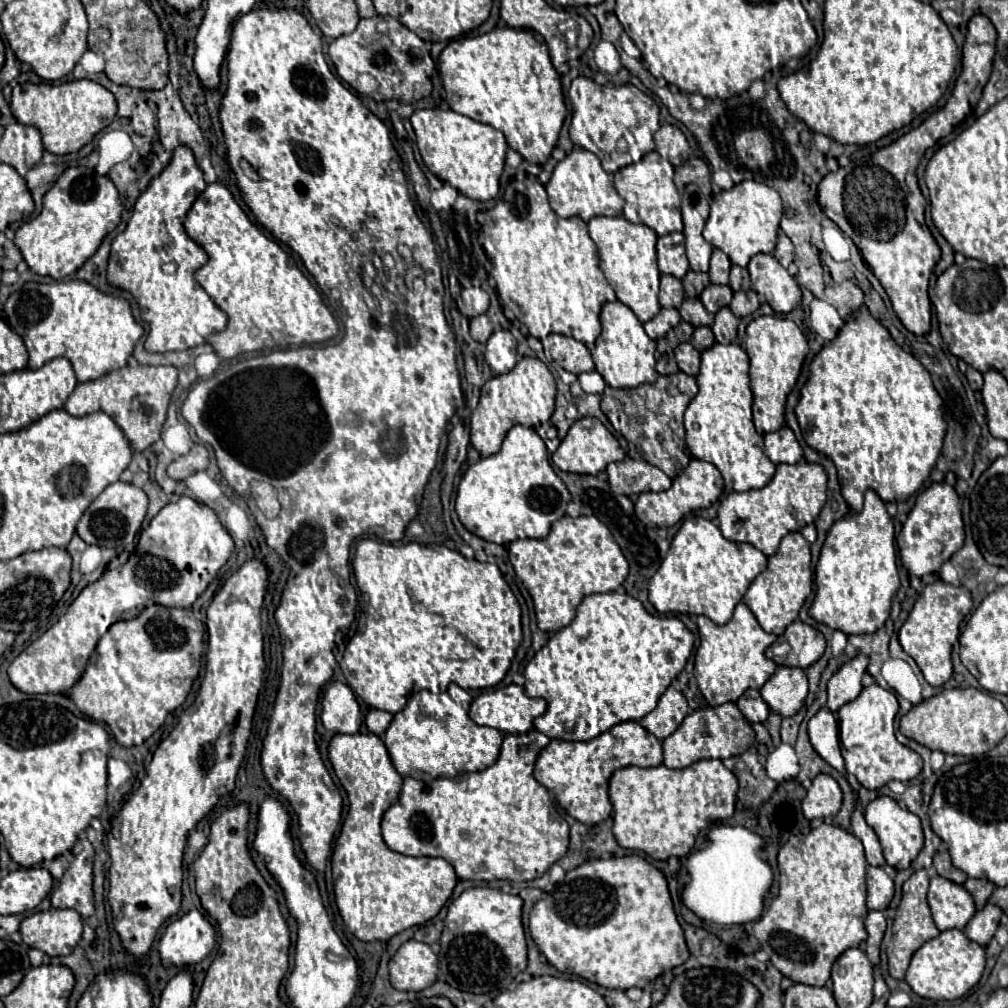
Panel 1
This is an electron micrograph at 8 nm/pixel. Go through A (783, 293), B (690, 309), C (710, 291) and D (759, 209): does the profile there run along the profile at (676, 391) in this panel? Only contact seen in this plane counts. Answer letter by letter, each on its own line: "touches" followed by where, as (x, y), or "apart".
A: apart
B: apart
C: apart
D: apart

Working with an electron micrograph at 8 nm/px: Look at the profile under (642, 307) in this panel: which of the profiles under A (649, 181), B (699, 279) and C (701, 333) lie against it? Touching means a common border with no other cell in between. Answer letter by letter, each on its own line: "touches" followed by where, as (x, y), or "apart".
A: touches (640, 222)
B: apart
C: apart

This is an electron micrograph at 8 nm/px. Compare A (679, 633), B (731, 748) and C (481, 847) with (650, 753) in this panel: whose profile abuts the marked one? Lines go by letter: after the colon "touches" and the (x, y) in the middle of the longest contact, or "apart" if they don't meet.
A: touches (597, 734)
B: touches (662, 752)
C: touches (538, 780)

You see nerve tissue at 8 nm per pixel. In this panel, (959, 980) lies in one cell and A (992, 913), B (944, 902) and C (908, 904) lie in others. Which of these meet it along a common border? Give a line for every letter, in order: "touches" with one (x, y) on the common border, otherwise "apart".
A: touches (973, 940)
B: touches (952, 928)
C: touches (916, 950)

